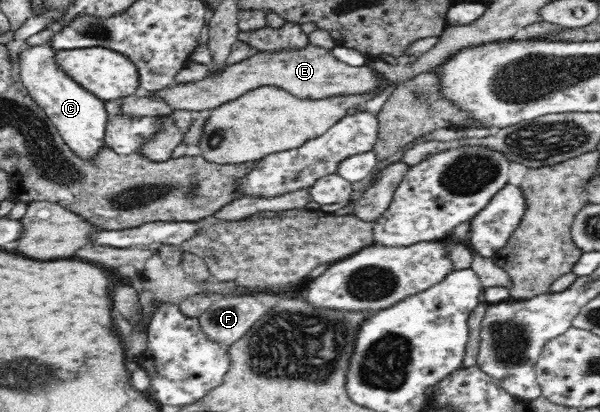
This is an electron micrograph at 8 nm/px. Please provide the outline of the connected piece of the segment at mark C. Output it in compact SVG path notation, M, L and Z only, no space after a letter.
M48 42L36 46L26 45L18 56L19 75L29 95L44 110L66 144L80 158L88 160L105 146L103 138L108 118L106 104L62 70L55 57L57 52Z

